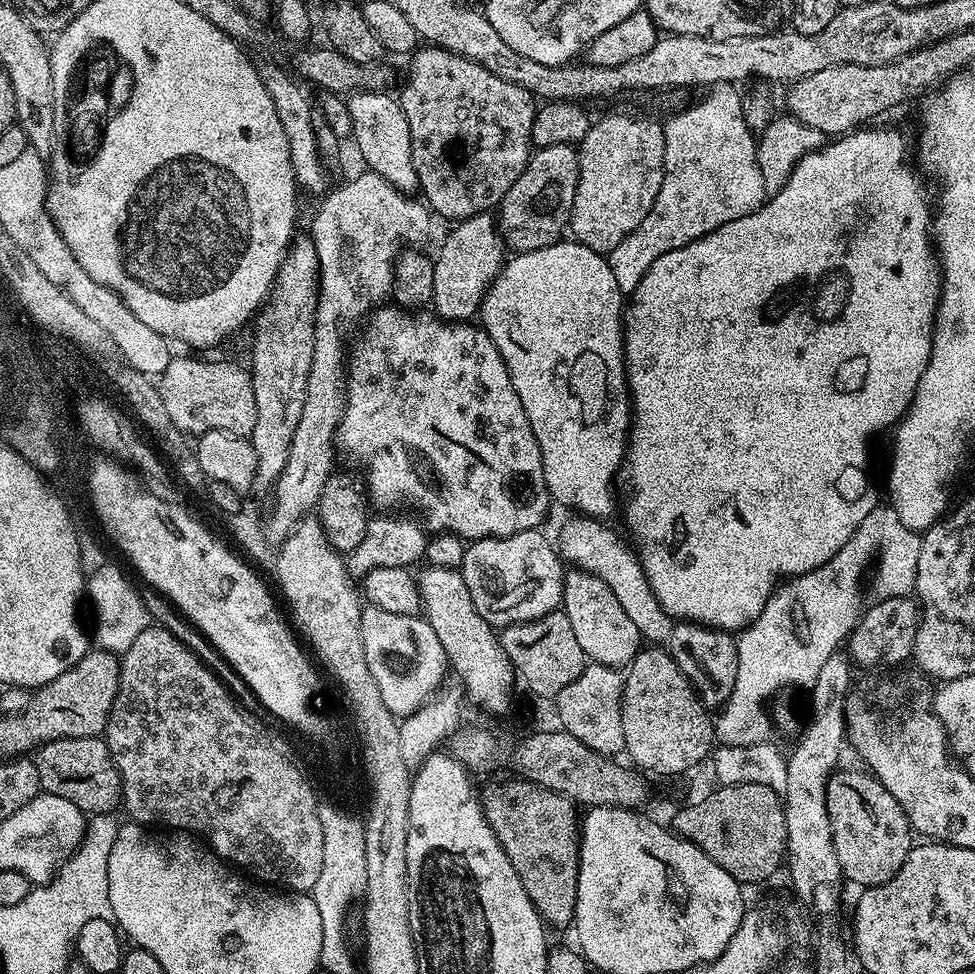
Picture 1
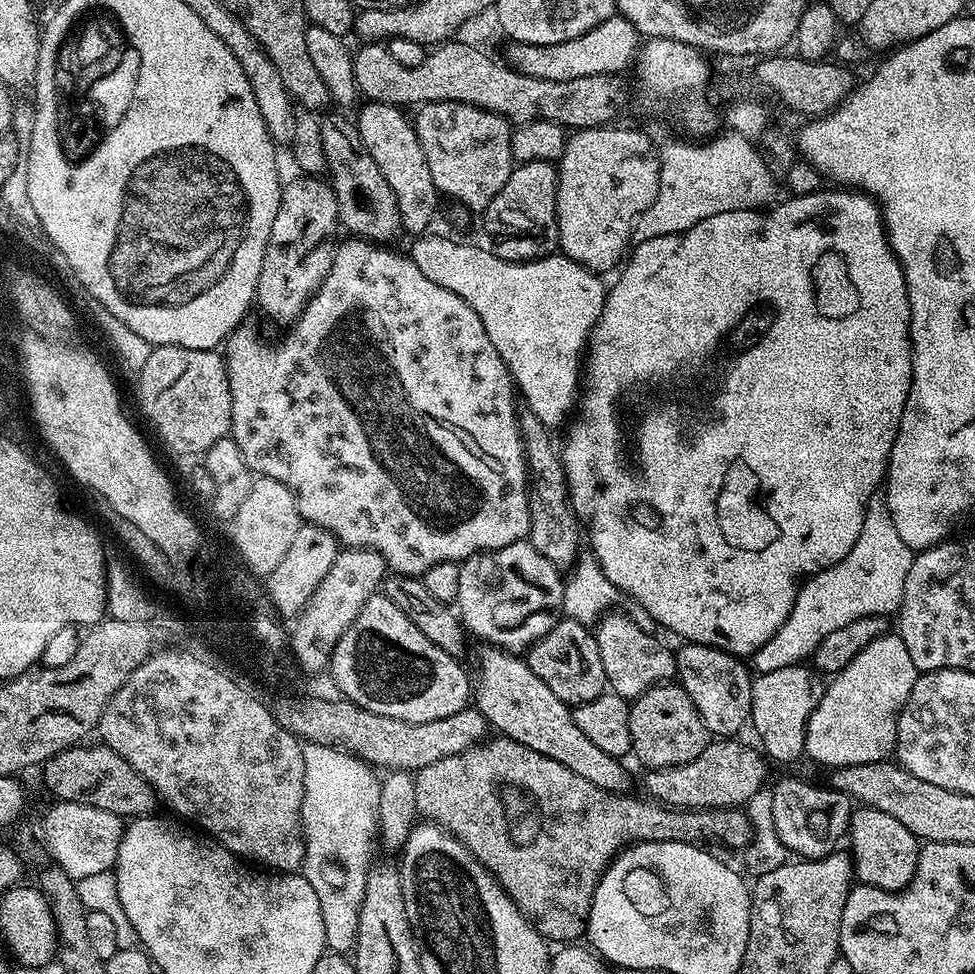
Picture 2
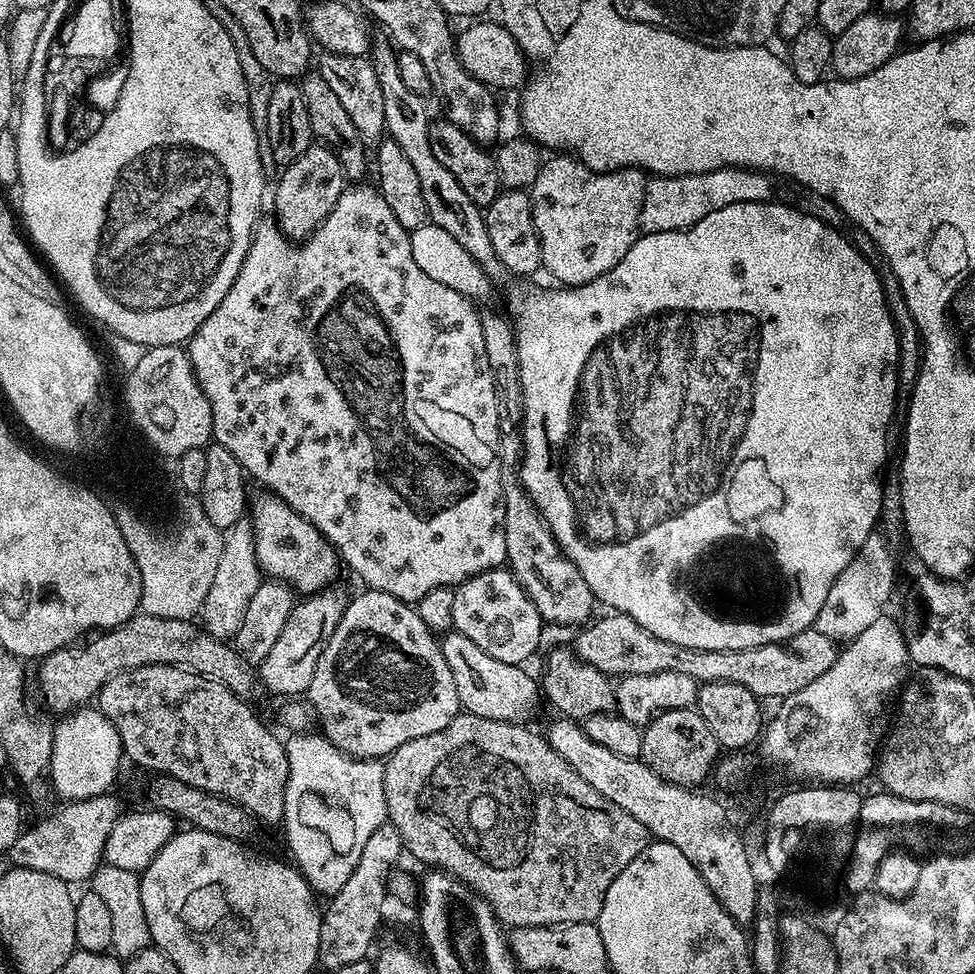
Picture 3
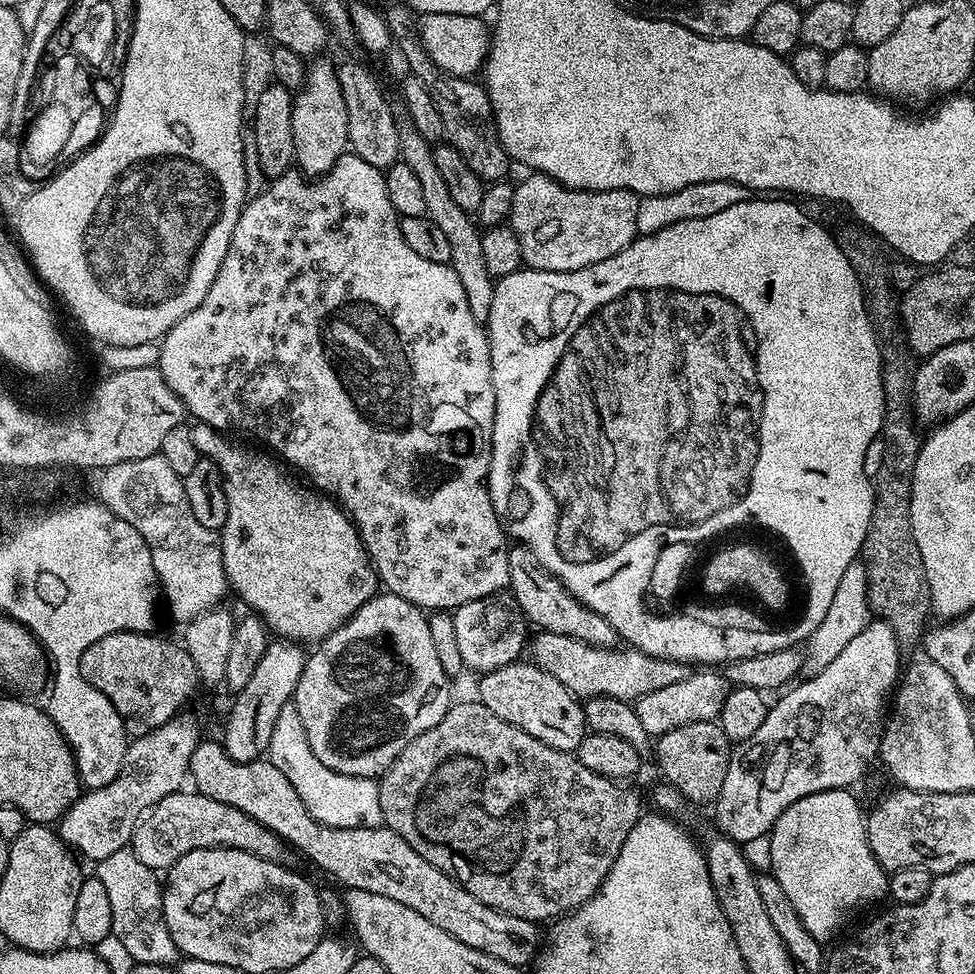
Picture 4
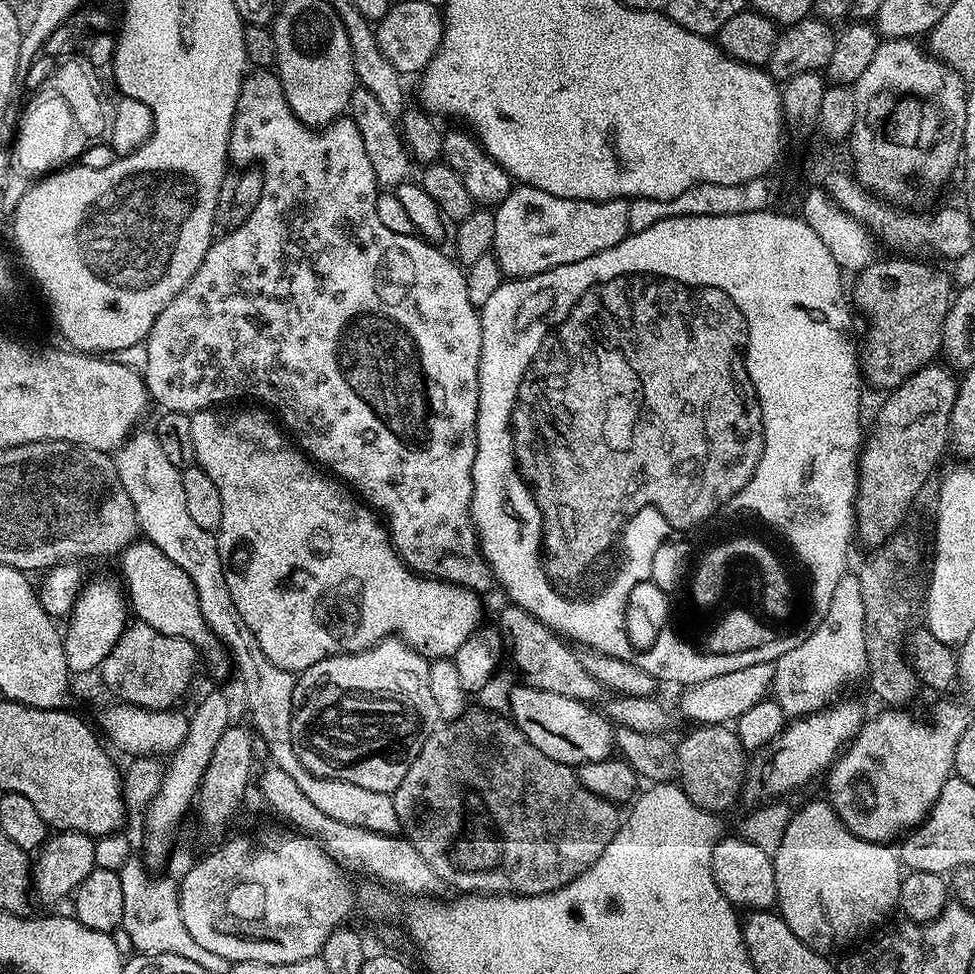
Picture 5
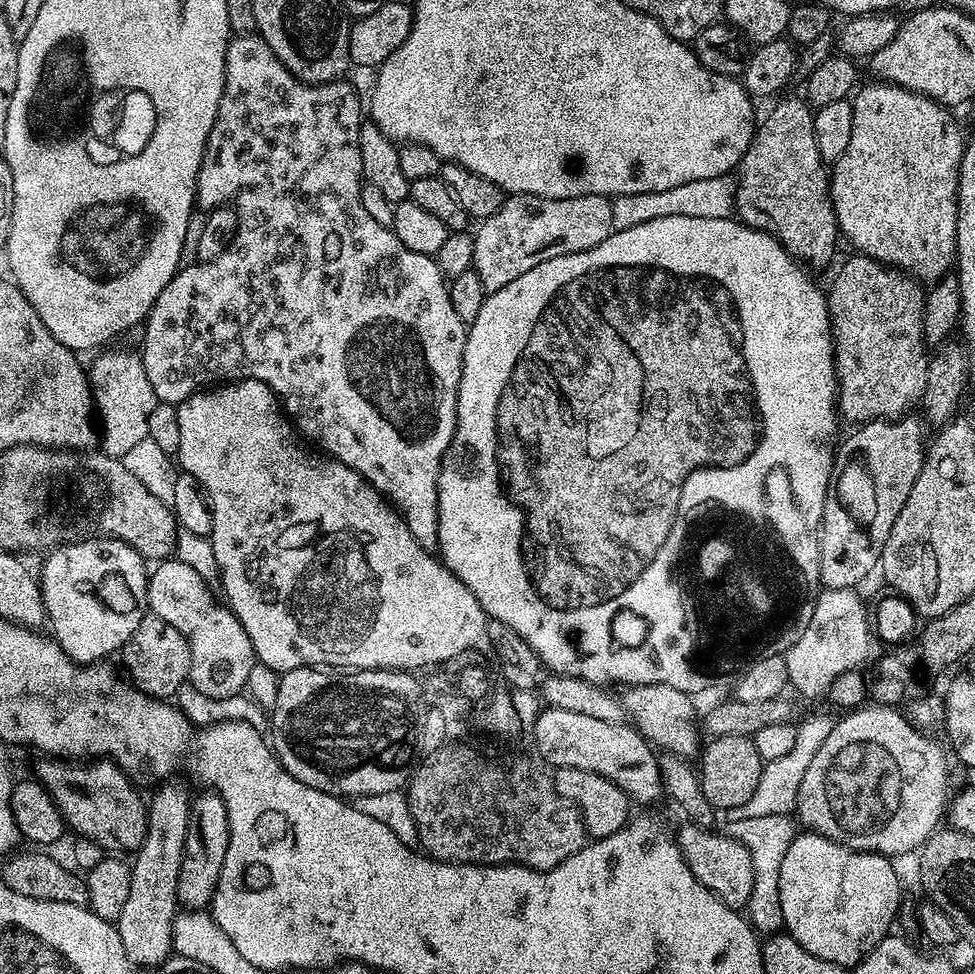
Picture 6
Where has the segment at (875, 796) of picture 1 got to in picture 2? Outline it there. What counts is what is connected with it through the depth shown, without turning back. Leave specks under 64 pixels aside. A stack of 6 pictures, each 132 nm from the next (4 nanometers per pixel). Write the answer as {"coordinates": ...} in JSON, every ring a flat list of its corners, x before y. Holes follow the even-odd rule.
{"coordinates":[[857,807,851,813,846,836,852,839,850,855,859,883,887,892,900,892,914,878,922,844,914,833,898,822,898,818,890,818,890,814,882,814,882,810]]}

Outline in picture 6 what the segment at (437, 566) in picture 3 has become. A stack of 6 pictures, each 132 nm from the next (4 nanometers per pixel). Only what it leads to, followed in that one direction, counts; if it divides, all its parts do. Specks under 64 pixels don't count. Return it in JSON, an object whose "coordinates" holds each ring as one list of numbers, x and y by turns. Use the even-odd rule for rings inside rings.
{"coordinates":[[233,35,231,39,229,39,228,49,226,50,224,89,222,90,222,98,218,102,218,114,214,118,214,126,210,130,208,141,204,147,202,166,198,170,198,178,196,179,196,202,197,205,204,210,231,205,234,202,237,214,236,237,233,238,233,242,228,246,228,249,218,258,214,258,205,264,193,262,181,267,174,279,166,286,166,290,162,290,162,294,158,294,158,298,152,303,151,312,149,312,146,317,146,323,143,325,143,328,145,328,142,357,146,375,150,380,150,385,153,387,154,394,160,402,165,404,175,404,178,406,183,400,190,398,196,392,207,389,209,386,219,385,221,382,261,380,262,383,269,384,272,391,280,397,281,405,288,419,292,421,297,433,304,438,309,436,309,438,313,440,311,443,315,445,317,449,323,450,331,459,340,460,346,466,354,469,358,474,362,474,362,478,366,478,374,485,381,496,383,496,397,512,403,515,410,534,414,534,417,542,423,544,425,548,432,550,435,549,438,544,436,539,436,535,438,534,438,486,436,483,438,482,438,474,440,473,440,464,444,460,444,456,448,453,448,448,452,445,454,430,456,429,458,382,462,378,462,362,464,361,468,329,462,322,462,318,458,318,458,313,455,312,454,305,450,302,450,294,448,293,449,281,446,279,444,271,436,265,435,259,426,254,414,254,414,250,406,250,406,246,402,246,402,242,398,242,398,238,392,233,391,228,374,222,374,218,370,218,370,214,362,206,362,202,360,201,362,198,362,186,366,181,364,171,362,170,362,154,360,153,360,126,362,123,362,117,360,117,360,96,356,93,355,86,347,84,346,81,347,79,341,78,331,80,325,84,304,84,298,78,294,78,294,74,290,74,290,70,286,70,286,66,282,66,282,62,278,62,274,50,270,50,270,46,266,46,266,42,260,35]]}

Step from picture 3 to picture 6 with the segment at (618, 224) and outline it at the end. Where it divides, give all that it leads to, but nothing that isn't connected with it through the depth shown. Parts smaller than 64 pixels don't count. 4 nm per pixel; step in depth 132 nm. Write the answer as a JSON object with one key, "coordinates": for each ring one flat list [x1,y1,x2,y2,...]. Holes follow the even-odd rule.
{"coordinates":[[512,194,505,199,503,206,490,218,479,221,474,232,474,262,472,267,482,278,485,293,497,292,506,286,506,282,514,282,514,278,526,276,534,266,546,262,550,258,558,258,562,254,578,254,582,250,590,250,598,246,607,236,612,235,612,219,610,210,612,200,607,196,579,196,578,198,542,198,541,196,522,196]]}

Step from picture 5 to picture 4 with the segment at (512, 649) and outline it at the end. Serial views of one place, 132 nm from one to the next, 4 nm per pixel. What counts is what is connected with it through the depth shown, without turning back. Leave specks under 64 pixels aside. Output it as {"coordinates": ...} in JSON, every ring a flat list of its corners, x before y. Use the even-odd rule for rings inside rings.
{"coordinates":[[537,631,531,637,530,652,531,648,531,663,558,678,558,682,562,682,562,686,566,686,566,690,577,698,605,696,634,702,654,690,663,690,674,682,682,682,690,671,689,665,682,662,647,656,631,646,591,648,586,642,553,632]]}

